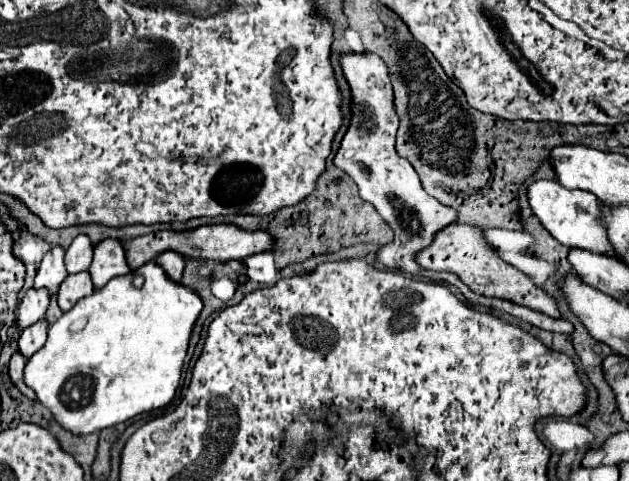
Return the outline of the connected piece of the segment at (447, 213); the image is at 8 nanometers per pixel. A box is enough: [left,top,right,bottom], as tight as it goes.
[333,54,573,334]

